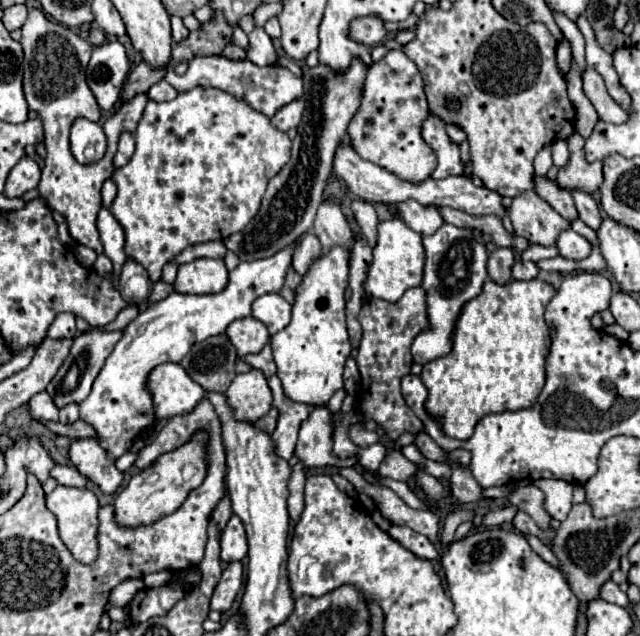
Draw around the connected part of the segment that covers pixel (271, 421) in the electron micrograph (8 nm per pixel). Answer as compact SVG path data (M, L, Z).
M271 408L271 410L269 410L269 414L267 414L267 416L263 416L263 418L259 418L255 424L257 424L257 428L267 430L267 432L271 434L271 432L275 430L275 426L277 426L277 416L279 416L277 408Z

